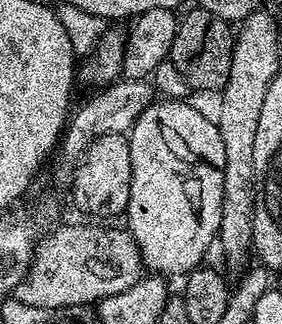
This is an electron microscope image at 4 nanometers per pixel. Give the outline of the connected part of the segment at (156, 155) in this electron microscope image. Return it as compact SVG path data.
M154 100L138 116L136 123L132 125L130 133L127 135L128 147L130 148L130 200L126 211L126 229L136 241L136 247L140 250L140 261L149 271L155 272L160 276L168 274L187 275L189 270L197 269L204 258L204 253L208 249L213 249L220 232L220 221L222 220L222 180L224 179L224 165L226 164L226 150L222 148L222 136L220 135L219 125L212 122L196 106L191 106L188 100Z

